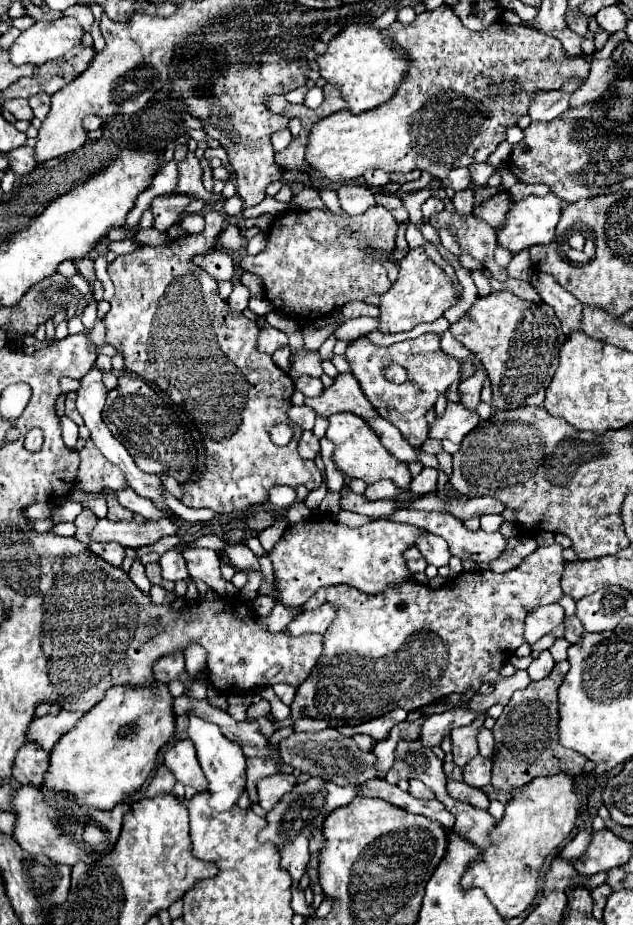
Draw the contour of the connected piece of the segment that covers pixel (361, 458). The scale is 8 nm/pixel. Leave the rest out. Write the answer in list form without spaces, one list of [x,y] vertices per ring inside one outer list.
[[[335,413],[329,417],[329,429],[327,429],[327,439],[335,443],[335,453],[333,461],[337,463],[337,469],[351,477],[351,479],[361,479],[367,485],[381,481],[381,479],[391,479],[397,489],[409,491],[411,483],[411,473],[403,461],[397,461],[397,457],[391,457],[391,453],[381,445],[379,437],[365,425],[365,421],[353,413]]]

